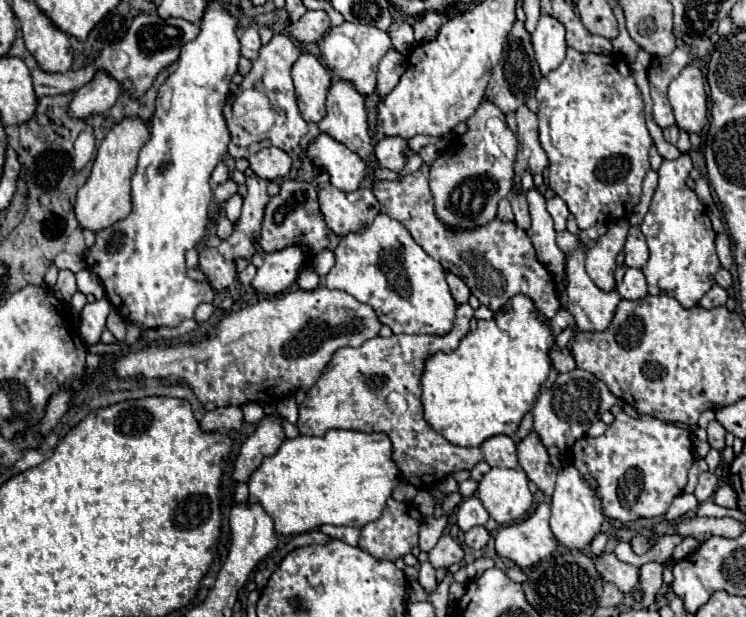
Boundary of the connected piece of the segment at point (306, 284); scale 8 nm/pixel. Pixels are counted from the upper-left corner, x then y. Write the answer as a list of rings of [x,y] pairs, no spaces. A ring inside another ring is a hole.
[[[306,267],[306,269],[302,269],[302,271],[300,271],[300,275],[298,275],[298,281],[296,281],[296,283],[300,285],[300,289],[312,291],[312,289],[316,289],[316,287],[318,287],[320,277],[316,275],[316,271],[314,271],[314,269]]]

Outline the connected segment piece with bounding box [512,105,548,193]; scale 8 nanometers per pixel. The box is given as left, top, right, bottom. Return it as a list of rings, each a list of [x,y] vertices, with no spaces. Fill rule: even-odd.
[[[520,107],[516,111],[518,121],[518,155],[514,161],[514,185],[512,193],[520,193],[522,187],[522,175],[524,171],[530,171],[532,175],[542,173],[548,165],[548,157],[538,141],[538,117],[528,111],[528,107]]]

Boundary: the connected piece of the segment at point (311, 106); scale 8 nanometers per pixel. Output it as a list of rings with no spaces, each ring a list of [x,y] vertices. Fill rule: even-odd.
[[[302,53],[292,67],[298,107],[306,121],[318,123],[326,117],[326,95],[332,85],[330,71],[310,53]]]

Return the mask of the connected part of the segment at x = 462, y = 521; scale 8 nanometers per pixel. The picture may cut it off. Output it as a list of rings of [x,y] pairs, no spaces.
[[[474,495],[474,497],[468,497],[464,499],[460,505],[458,505],[458,511],[456,511],[456,517],[458,517],[458,527],[460,531],[470,531],[472,527],[478,527],[478,525],[486,525],[488,521],[488,511],[484,509],[482,501]]]

